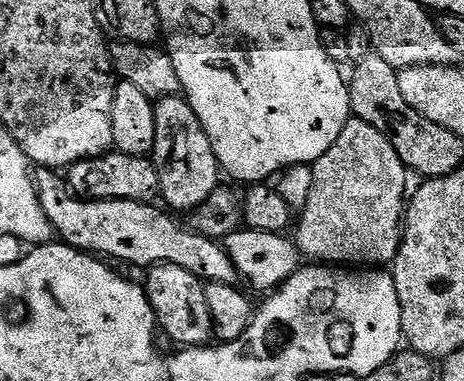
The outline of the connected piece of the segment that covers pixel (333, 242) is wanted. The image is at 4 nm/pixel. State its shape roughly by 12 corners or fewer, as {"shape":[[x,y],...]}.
{"shape":[[349,119],[311,165],[294,239],[324,266],[391,265],[410,173]]}

